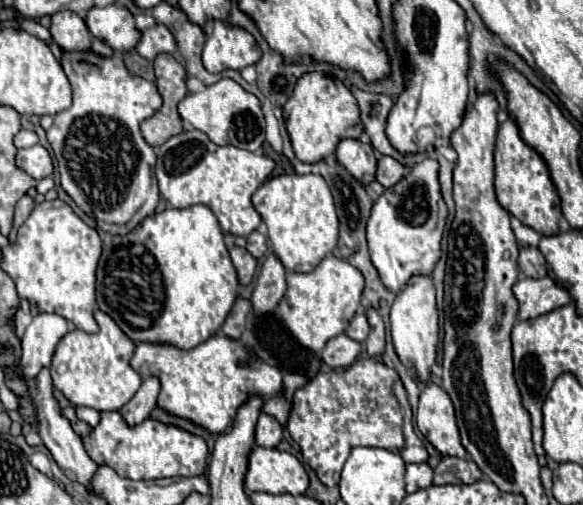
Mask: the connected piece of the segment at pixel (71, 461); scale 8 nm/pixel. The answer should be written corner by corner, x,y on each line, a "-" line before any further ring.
43,368
43,370
37,374
37,378
33,378
33,380
25,378
25,382
27,382
27,386
29,386
29,396
31,396
31,398
35,400
35,404
37,404
35,430
39,432
43,444
49,448
49,452
53,454
53,458
57,460
57,464
59,464
61,468
71,468
71,470
75,472
77,480
79,480
83,486
87,486
89,480
93,478
95,470
97,470
97,464
89,458
89,454
87,454
85,448
83,448
81,438
73,432
71,422
63,416
63,410
61,410
61,406
59,406
55,394
53,394
55,388
53,388
53,382
51,382
49,368

